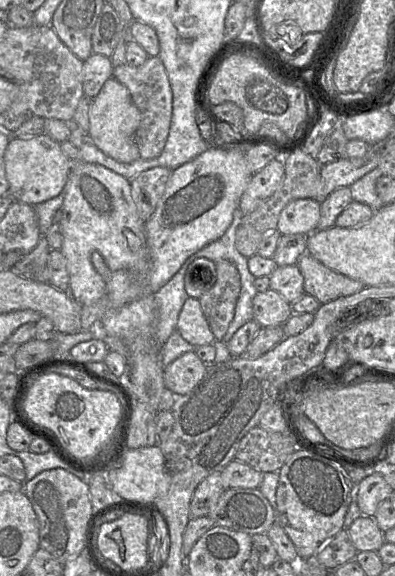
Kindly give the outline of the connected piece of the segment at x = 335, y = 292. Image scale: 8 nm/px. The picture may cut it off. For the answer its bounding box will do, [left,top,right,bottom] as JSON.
[296,253,365,304]

